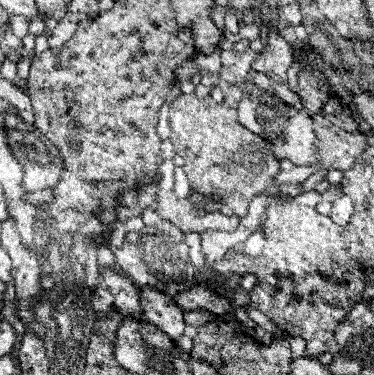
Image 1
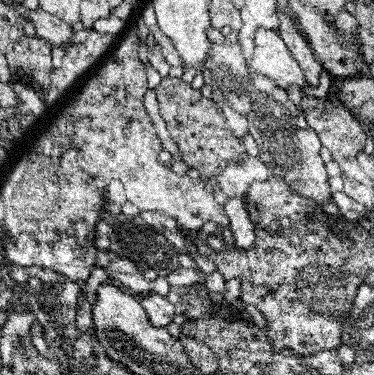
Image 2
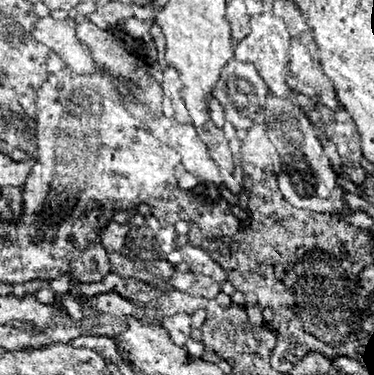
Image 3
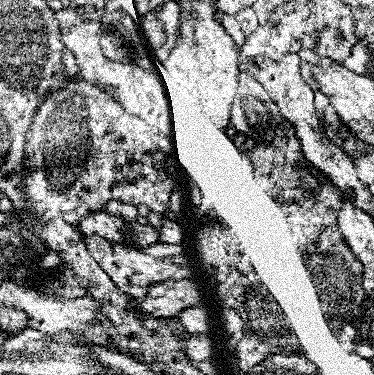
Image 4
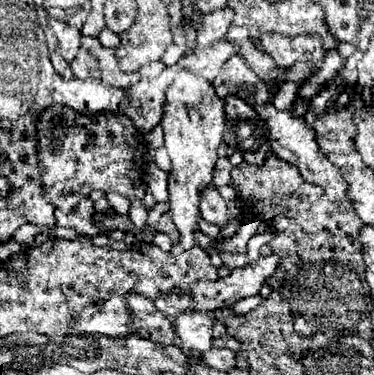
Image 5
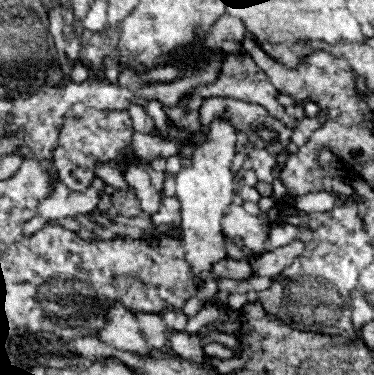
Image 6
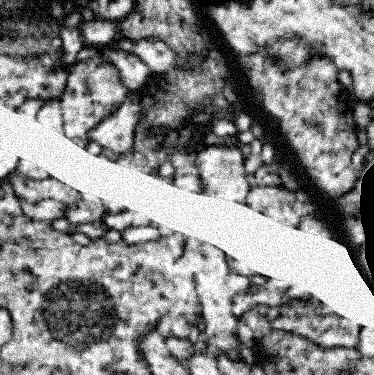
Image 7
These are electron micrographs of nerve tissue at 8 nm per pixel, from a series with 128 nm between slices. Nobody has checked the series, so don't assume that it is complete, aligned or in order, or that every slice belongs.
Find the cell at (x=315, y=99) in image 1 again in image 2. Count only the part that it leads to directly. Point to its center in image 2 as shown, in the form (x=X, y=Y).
(x=299, y=46)

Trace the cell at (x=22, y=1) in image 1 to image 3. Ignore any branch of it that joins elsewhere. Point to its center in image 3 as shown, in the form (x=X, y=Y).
(x=59, y=35)

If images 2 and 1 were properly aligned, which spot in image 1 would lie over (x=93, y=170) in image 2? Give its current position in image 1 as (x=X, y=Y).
(x=109, y=181)

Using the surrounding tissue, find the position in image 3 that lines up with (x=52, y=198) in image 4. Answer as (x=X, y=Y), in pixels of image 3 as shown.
(x=61, y=198)

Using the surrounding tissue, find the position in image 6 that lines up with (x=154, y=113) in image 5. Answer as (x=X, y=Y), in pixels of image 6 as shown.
(x=166, y=107)

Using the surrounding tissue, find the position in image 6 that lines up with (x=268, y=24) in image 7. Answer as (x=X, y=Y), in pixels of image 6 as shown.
(x=289, y=27)

